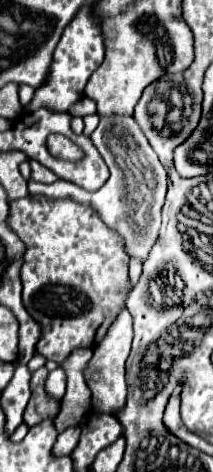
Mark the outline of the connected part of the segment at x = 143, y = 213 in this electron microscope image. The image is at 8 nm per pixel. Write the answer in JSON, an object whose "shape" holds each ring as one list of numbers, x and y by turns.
{"shape":[[100,116,100,124,92,132,90,140,94,142,94,146,98,146,98,152,102,154,102,158,110,168,110,178,100,190,86,192,84,188,74,188,74,184,70,182,44,184,30,179,29,195,45,195,52,198,68,196,92,206,100,214,100,218,108,224,108,228,116,230,124,238,128,254,130,256,136,254,144,260,148,250,156,242,160,230,160,210,164,204,166,182,168,182,166,170,132,116,108,116,108,118]]}

